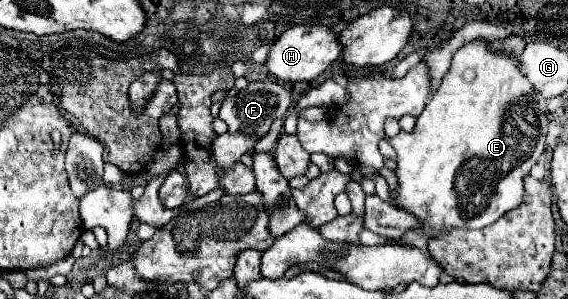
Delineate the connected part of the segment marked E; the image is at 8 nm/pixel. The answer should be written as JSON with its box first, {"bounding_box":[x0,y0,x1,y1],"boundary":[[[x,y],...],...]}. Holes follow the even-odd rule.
{"bounding_box":[387,41,549,235],"boundary":[[[473,41],[473,43],[467,43],[463,49],[459,49],[453,55],[451,67],[445,73],[445,77],[441,81],[441,87],[427,101],[427,107],[417,117],[415,129],[411,133],[401,131],[395,137],[387,137],[387,141],[391,143],[391,147],[397,153],[397,169],[393,171],[397,175],[397,187],[391,191],[391,197],[395,199],[395,205],[399,209],[409,211],[411,215],[417,215],[417,219],[421,219],[419,231],[423,235],[427,235],[431,229],[435,229],[435,231],[451,231],[453,227],[459,227],[459,229],[483,229],[483,227],[495,223],[501,215],[505,215],[507,211],[511,211],[513,207],[517,207],[521,203],[521,197],[523,197],[523,177],[529,175],[531,167],[539,161],[539,157],[541,157],[541,153],[545,149],[545,137],[547,137],[547,129],[545,127],[549,123],[549,113],[545,109],[545,99],[535,95],[531,83],[519,73],[519,61],[517,59],[513,59],[513,57],[509,57],[505,53],[491,53],[487,49],[487,43],[489,41]],[[457,181],[461,181],[461,187],[459,187],[461,191],[455,187]]]}

